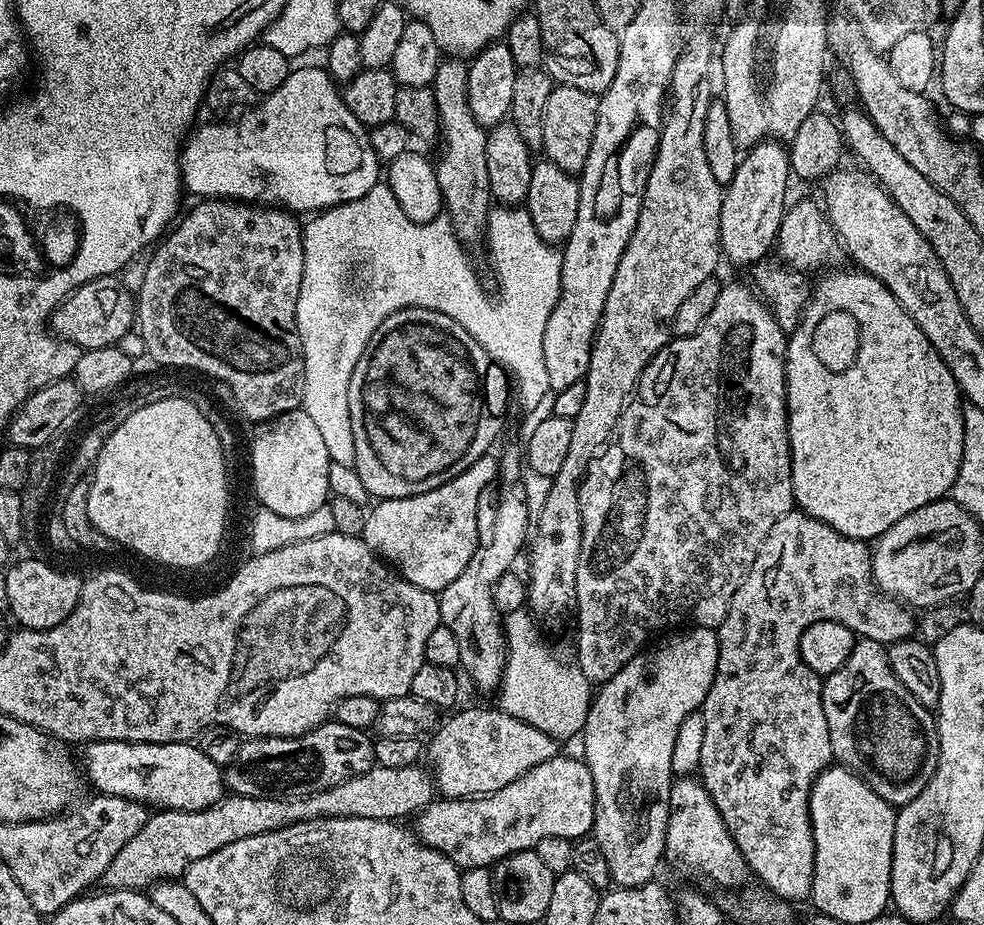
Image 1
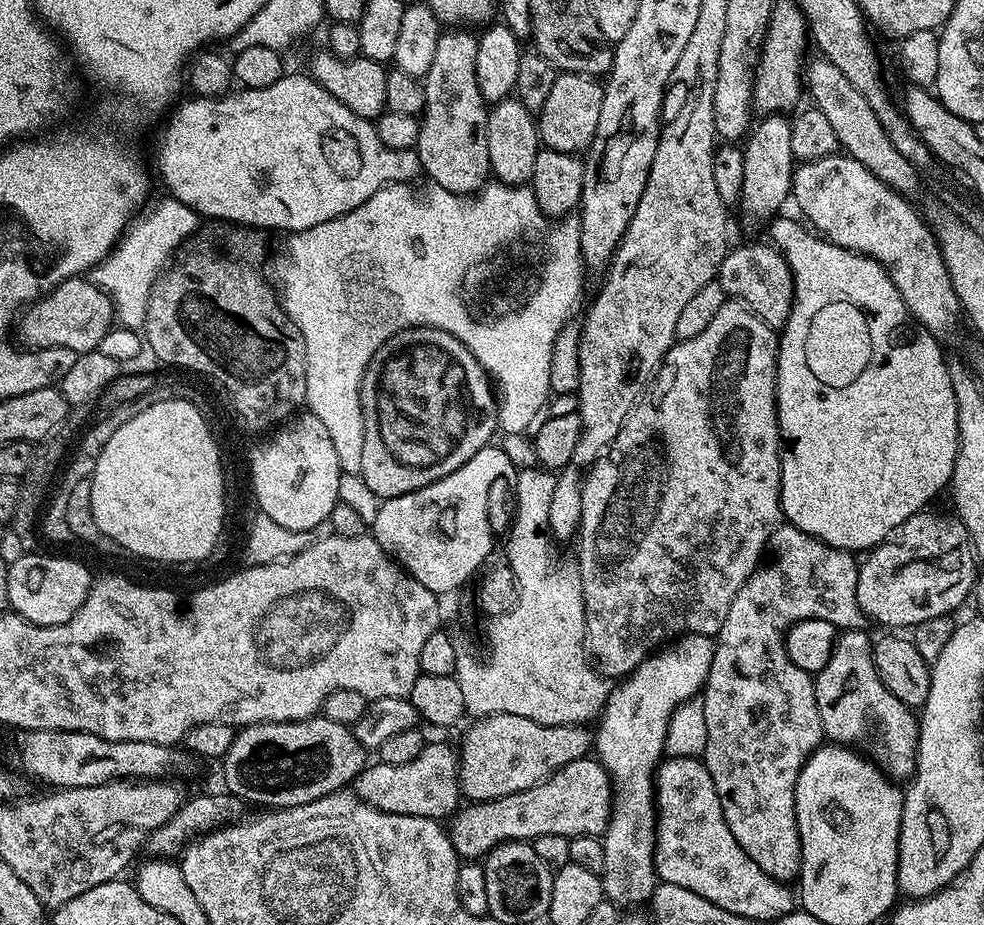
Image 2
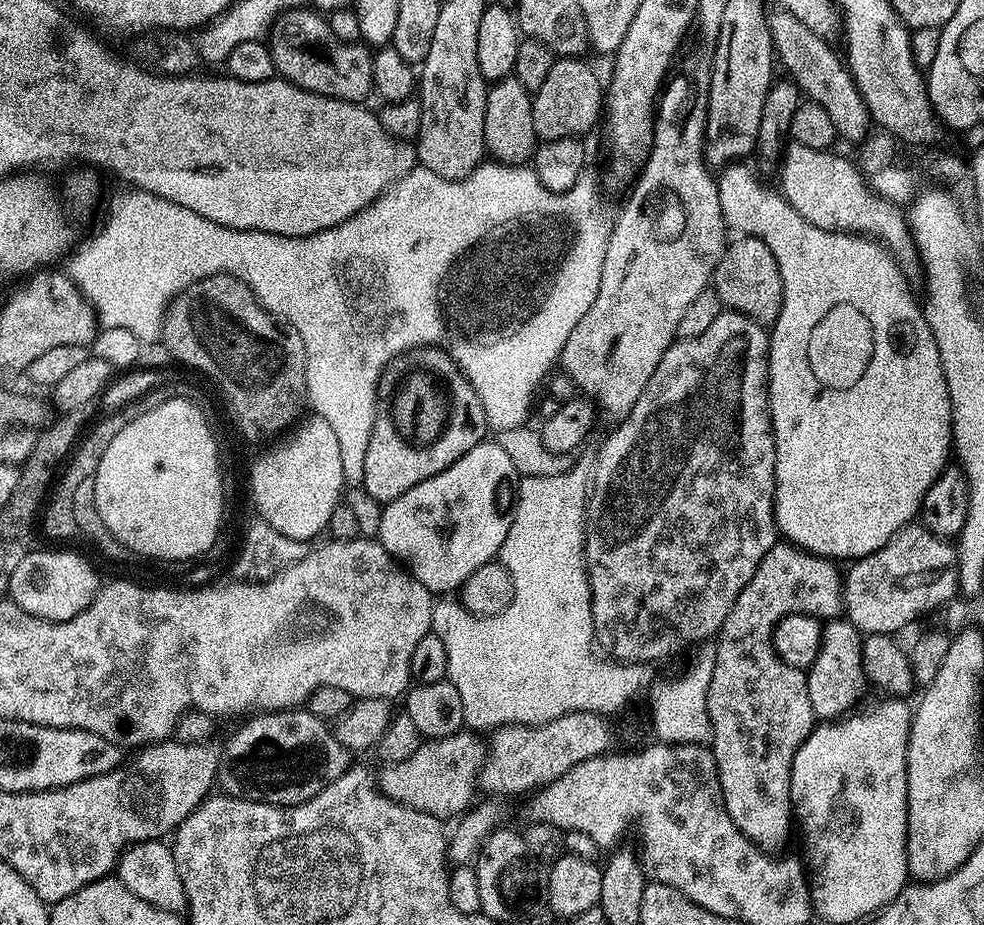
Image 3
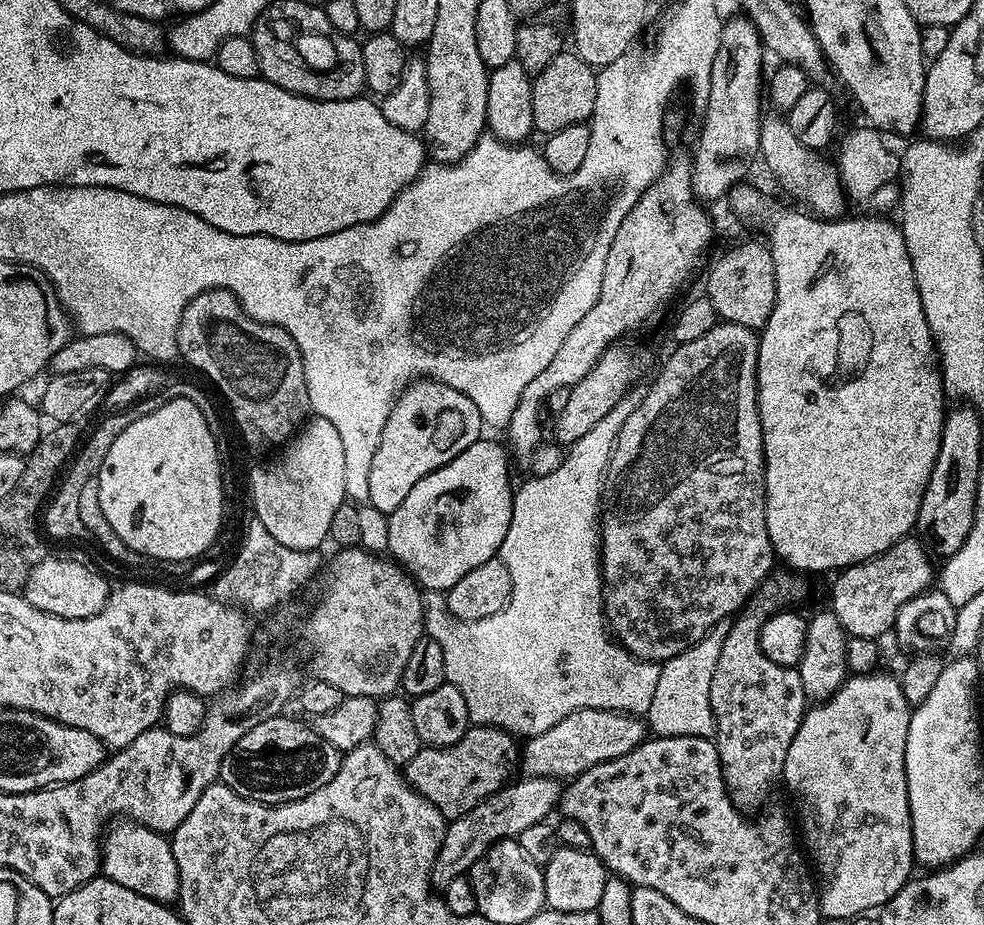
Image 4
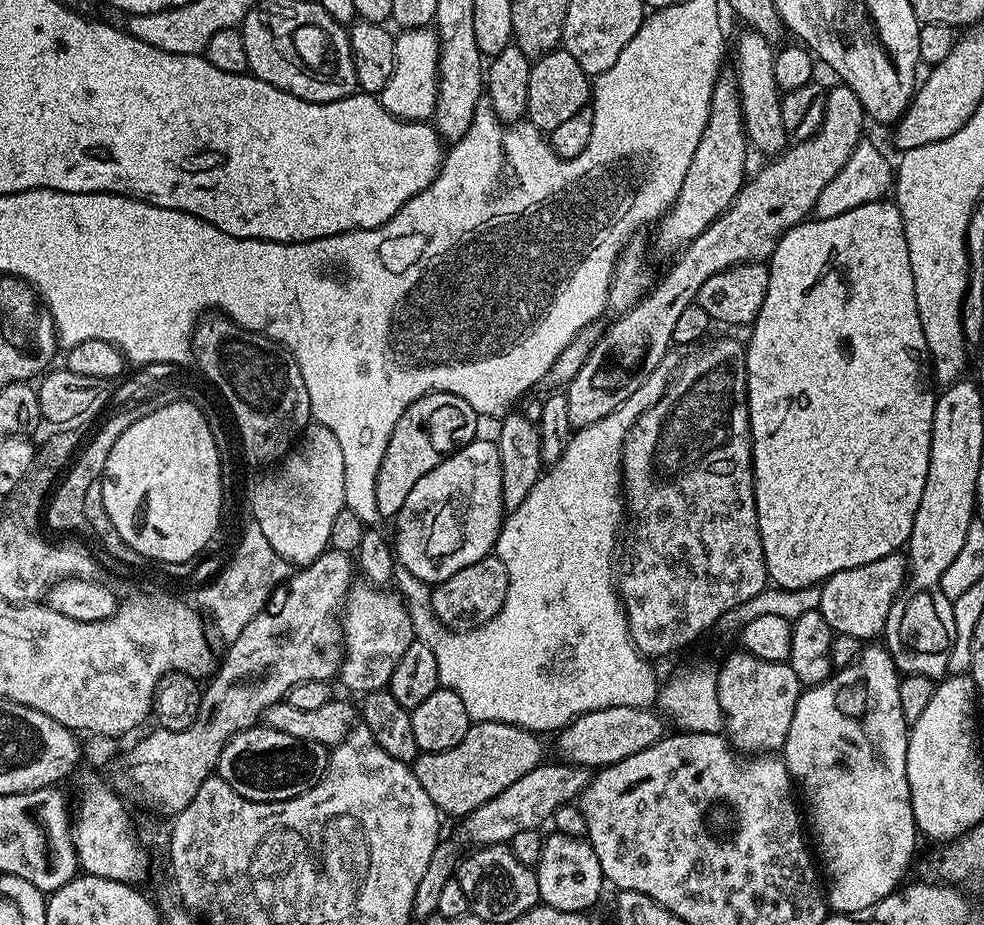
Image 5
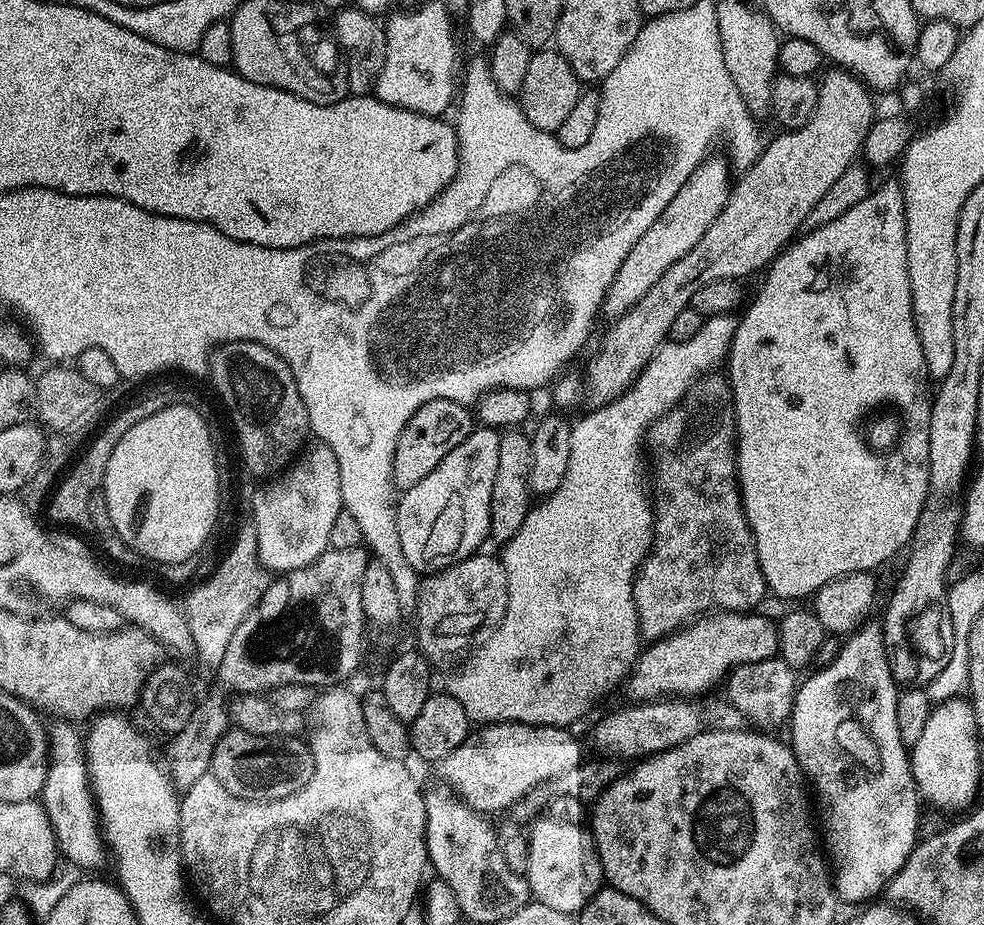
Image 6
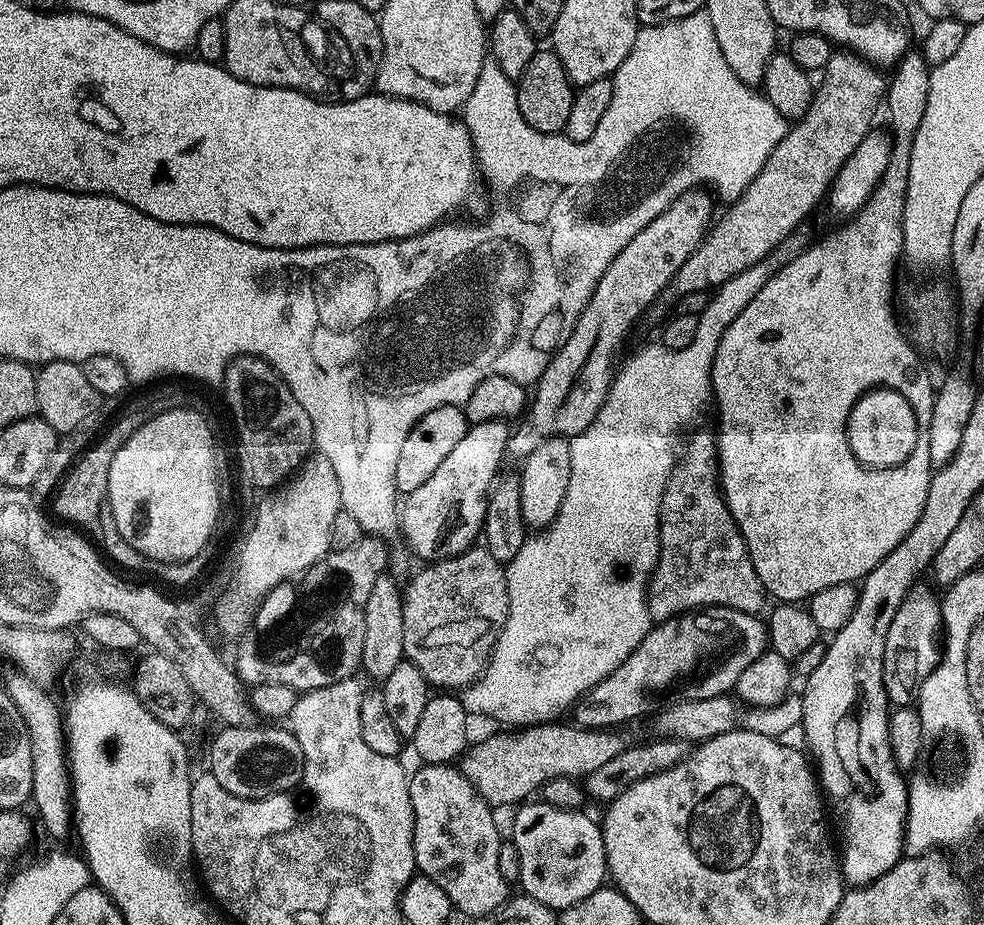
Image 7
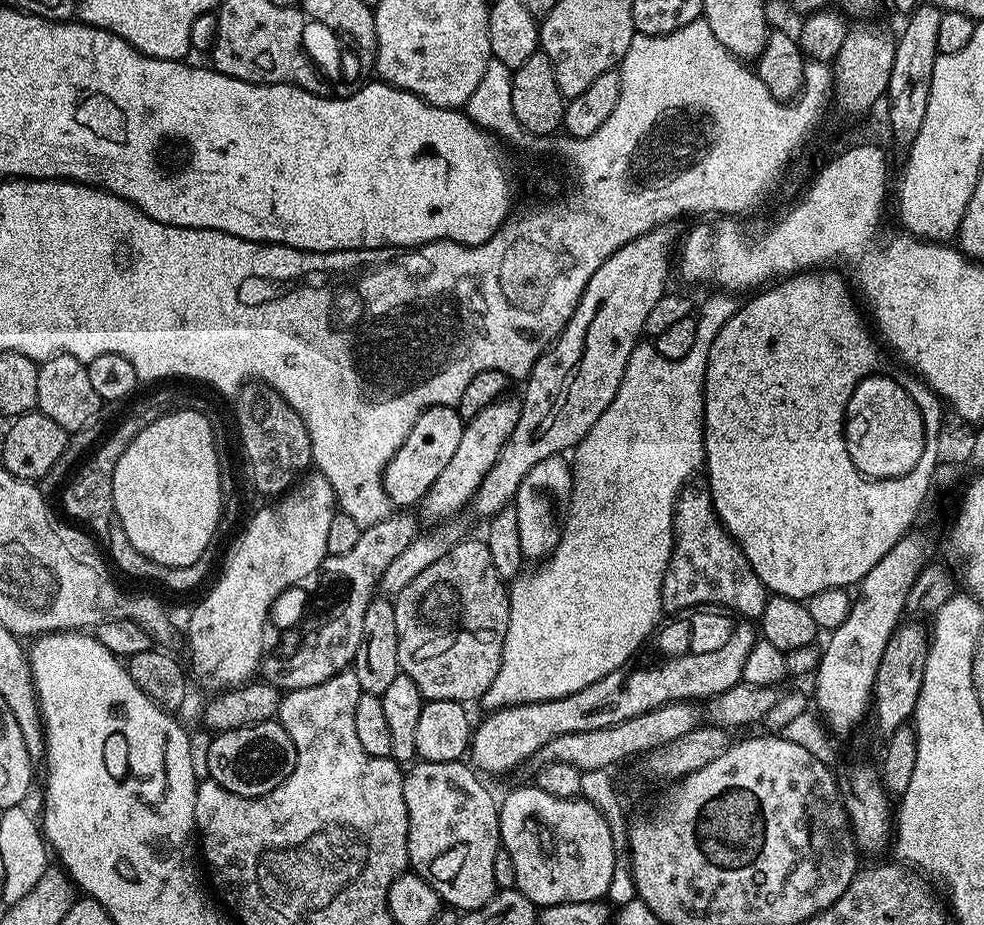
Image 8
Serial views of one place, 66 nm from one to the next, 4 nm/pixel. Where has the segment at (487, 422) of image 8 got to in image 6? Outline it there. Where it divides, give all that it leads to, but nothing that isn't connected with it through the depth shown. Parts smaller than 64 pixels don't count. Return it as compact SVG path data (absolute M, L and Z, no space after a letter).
M477 427L471 434L422 482L403 489L401 498L396 504L396 521L398 522L398 538L402 541L402 550L406 553L406 562L414 566L414 570L421 574L441 572L444 568L454 566L454 562L462 562L466 558L477 555L489 539L490 530L490 496L494 494L494 474L498 471L498 446L501 433L494 428Z

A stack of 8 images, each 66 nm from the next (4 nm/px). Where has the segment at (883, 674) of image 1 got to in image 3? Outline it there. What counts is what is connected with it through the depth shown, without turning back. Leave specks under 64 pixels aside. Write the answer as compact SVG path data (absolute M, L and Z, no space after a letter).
M832 618L822 627L820 649L806 670L810 706L821 721L851 713L861 703L866 681L862 670L862 633L847 618Z

